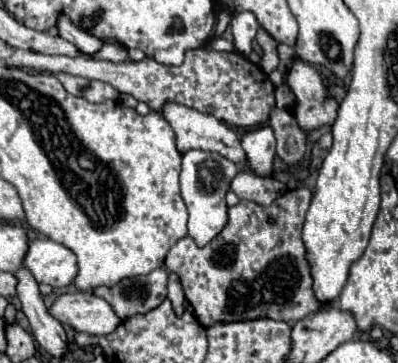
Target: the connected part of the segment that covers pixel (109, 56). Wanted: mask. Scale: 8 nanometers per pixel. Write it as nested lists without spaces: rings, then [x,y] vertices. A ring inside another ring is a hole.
[[[105,42],[105,46],[97,54],[93,54],[93,58],[111,60],[111,62],[123,62],[123,60],[127,60],[127,48],[119,46],[115,42]]]

